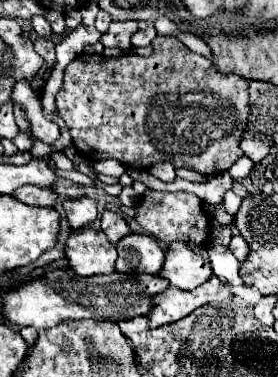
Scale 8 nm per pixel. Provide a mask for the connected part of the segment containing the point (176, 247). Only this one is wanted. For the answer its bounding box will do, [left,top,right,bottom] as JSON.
[160,242,212,290]

